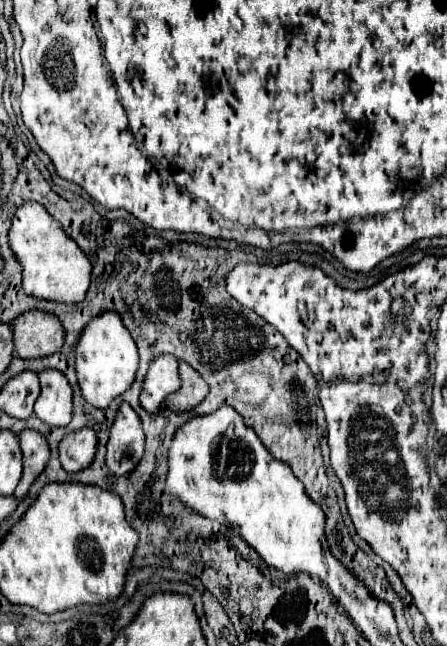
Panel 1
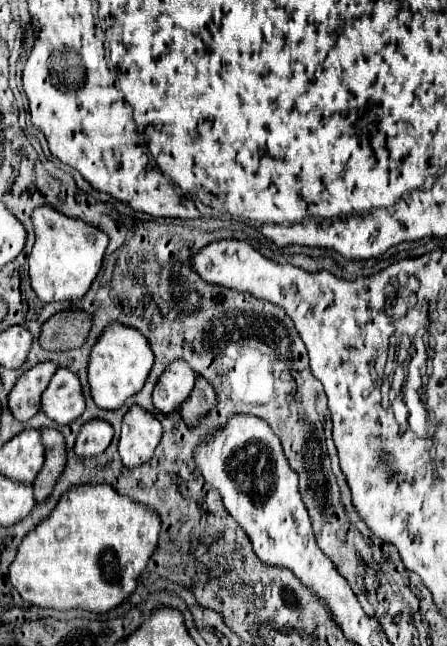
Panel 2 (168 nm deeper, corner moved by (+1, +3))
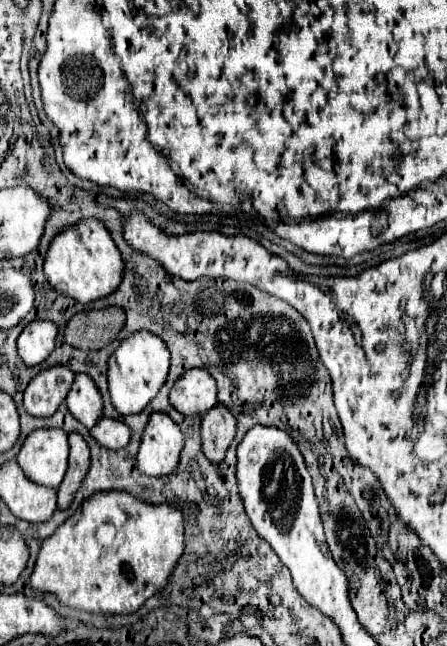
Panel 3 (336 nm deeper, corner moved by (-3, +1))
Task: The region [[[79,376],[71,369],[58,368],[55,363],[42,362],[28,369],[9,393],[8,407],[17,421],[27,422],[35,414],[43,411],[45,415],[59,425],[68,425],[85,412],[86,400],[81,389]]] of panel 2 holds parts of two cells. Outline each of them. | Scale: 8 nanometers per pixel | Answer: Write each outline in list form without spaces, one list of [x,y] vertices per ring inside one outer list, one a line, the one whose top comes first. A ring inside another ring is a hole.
[[[42,362],[28,369],[9,393],[8,407],[17,421],[27,422],[39,413],[42,395],[49,386],[58,366],[52,362]]]
[[[61,367],[53,374],[42,395],[41,410],[59,425],[68,425],[85,412],[86,400],[79,376]]]

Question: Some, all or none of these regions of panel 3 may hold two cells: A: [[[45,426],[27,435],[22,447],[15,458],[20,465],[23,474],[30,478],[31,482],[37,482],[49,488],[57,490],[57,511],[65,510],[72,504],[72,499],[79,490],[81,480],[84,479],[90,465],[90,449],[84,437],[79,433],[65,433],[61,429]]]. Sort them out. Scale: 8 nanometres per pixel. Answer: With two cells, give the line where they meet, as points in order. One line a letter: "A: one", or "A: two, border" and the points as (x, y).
A: two, border (68, 434), (67, 467), (63, 478), (55, 487)

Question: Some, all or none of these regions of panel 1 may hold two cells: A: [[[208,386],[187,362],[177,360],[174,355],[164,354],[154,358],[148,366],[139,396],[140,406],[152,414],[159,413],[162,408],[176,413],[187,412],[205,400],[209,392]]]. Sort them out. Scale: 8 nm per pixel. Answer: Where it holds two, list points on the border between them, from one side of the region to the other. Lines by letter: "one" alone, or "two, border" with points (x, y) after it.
A: two, border (179, 361), (177, 365), (178, 388), (164, 399), (164, 407)

